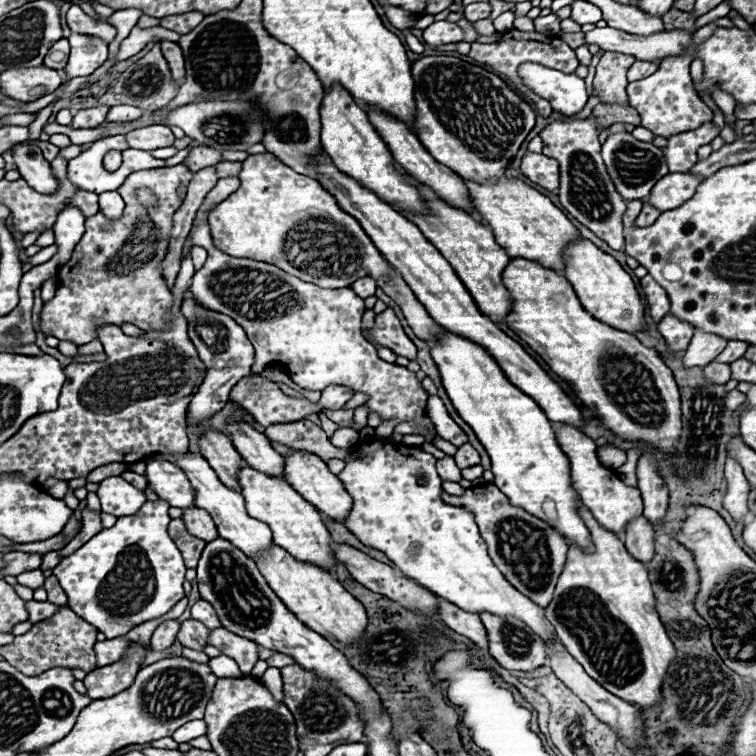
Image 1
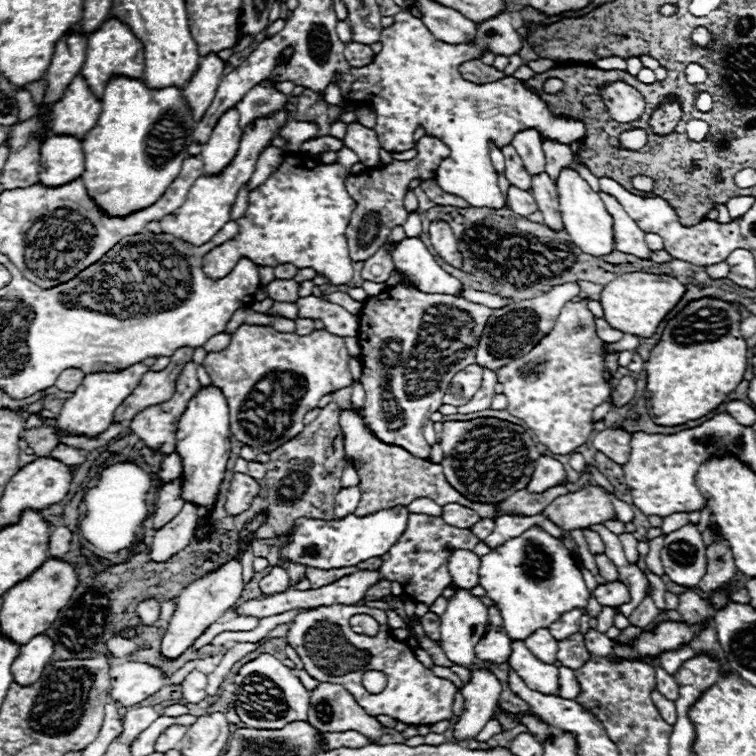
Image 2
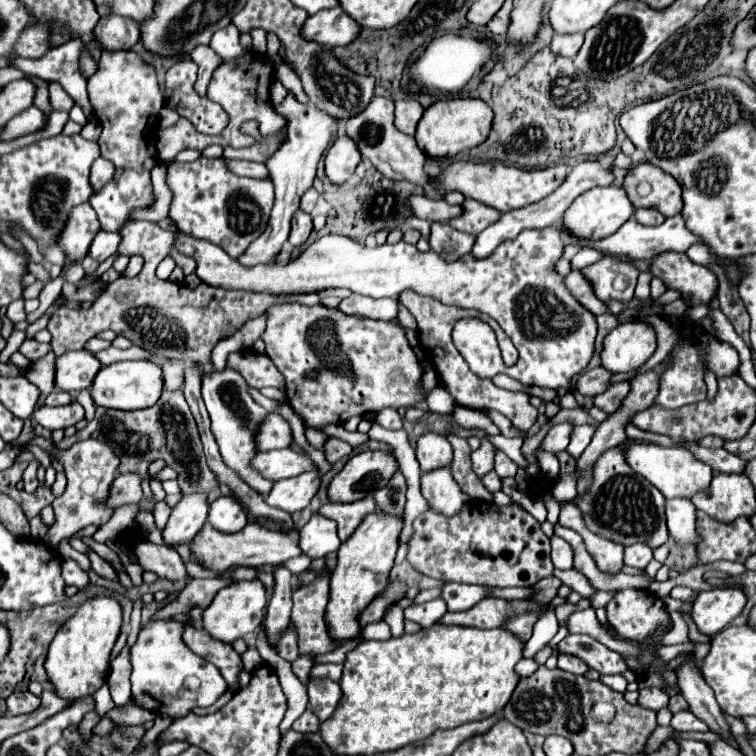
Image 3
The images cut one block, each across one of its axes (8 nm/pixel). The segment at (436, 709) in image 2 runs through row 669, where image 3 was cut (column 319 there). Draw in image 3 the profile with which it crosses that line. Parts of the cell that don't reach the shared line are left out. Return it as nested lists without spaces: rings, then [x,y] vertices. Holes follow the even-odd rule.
[[[298,302],[274,304],[266,312],[268,322],[266,332],[262,334],[266,356],[284,376],[288,404],[296,410],[304,424],[318,430],[322,424],[342,424],[352,416],[362,416],[364,412],[380,412],[382,408],[410,408],[426,400],[426,392],[422,390],[420,382],[424,370],[418,362],[416,352],[408,344],[404,328],[400,328],[400,324],[396,324],[394,320],[344,316],[340,308],[328,308],[322,304],[304,306]]]

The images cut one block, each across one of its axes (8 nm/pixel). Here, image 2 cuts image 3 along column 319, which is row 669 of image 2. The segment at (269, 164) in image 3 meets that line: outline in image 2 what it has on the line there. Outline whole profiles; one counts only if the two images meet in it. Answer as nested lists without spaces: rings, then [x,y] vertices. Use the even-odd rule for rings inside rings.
[[[118,662],[110,666],[110,694],[124,706],[136,706],[164,686],[164,672],[146,662]]]

